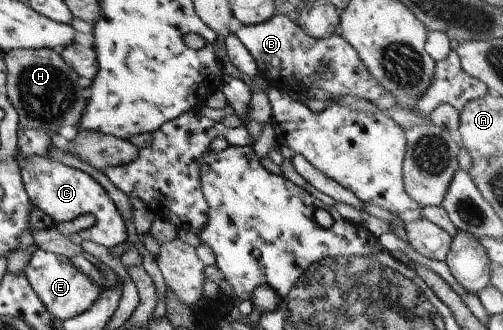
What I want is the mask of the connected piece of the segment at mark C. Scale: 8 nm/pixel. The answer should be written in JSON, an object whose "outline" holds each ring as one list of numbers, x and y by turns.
{"outline":[[16,151,16,162,29,203,49,216,54,225,61,221,71,221,78,215,93,215,94,222,91,227,78,231,82,240,95,242,107,249,124,243,124,221,105,190,94,178,83,171,52,161,47,157,35,156,23,159,18,155,18,151]]}

